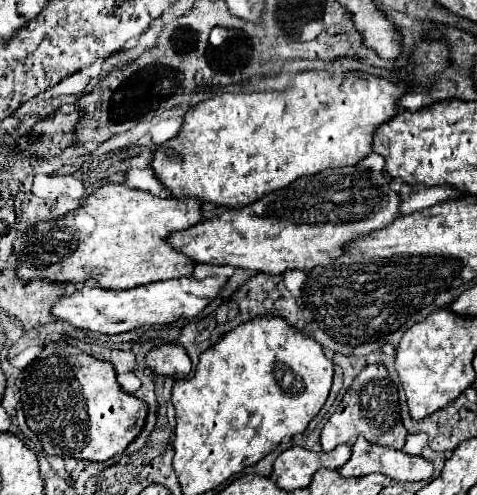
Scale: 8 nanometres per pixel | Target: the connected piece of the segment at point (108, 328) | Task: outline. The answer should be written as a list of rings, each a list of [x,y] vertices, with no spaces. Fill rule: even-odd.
[[[183,276],[175,280],[151,282],[149,286],[137,286],[131,290],[103,290],[103,288],[83,288],[71,296],[61,298],[53,306],[53,316],[57,320],[65,320],[77,328],[93,330],[101,334],[123,334],[137,330],[141,326],[167,326],[181,318],[199,316],[207,304],[211,304],[227,284],[227,276],[207,276],[197,280],[193,276]]]

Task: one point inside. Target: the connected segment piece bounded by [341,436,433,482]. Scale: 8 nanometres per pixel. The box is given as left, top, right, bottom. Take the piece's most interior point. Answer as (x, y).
(367, 458)

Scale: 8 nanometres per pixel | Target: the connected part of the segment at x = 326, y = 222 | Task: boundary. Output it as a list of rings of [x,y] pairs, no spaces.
[[[347,166],[347,168],[329,168],[329,170],[323,170],[321,174],[315,174],[315,176],[303,176],[299,180],[295,180],[295,184],[283,188],[283,190],[277,190],[277,192],[271,192],[267,196],[263,196],[259,202],[253,202],[251,206],[245,206],[243,210],[227,210],[223,212],[221,216],[215,216],[211,220],[205,220],[205,222],[199,222],[187,230],[181,230],[181,232],[175,232],[167,238],[169,242],[169,248],[185,254],[187,258],[191,258],[195,264],[217,264],[217,266],[233,266],[233,268],[249,268],[249,270],[255,270],[255,272],[265,272],[265,274],[283,274],[285,270],[303,270],[303,272],[311,272],[315,266],[327,266],[331,260],[335,260],[335,256],[343,254],[343,244],[351,242],[353,238],[357,236],[363,236],[363,234],[369,234],[377,228],[383,228],[387,226],[391,220],[395,220],[395,216],[399,216],[399,196],[389,188],[389,176],[385,172],[379,172],[379,174],[371,174],[369,170],[363,170],[359,166]]]

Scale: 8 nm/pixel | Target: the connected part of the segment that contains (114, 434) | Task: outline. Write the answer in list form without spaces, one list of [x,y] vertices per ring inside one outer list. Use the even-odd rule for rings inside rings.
[[[67,342],[63,348],[61,344],[43,348],[41,356],[23,372],[19,394],[27,426],[41,440],[47,456],[105,462],[121,454],[141,434],[147,418],[147,404],[121,390],[111,362],[97,360]],[[49,360],[57,360],[57,366],[47,366]],[[71,390],[83,390],[83,398],[75,398],[77,394]]]

